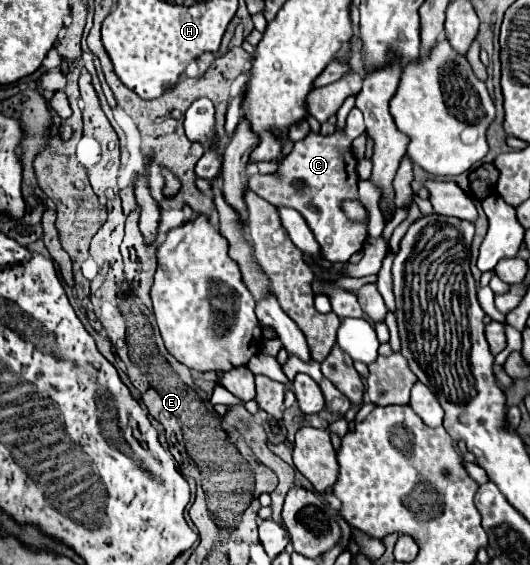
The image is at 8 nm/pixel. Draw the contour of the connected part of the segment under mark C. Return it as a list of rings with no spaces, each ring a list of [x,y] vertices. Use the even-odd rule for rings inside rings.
[[[352,108],[346,118],[344,130],[336,130],[330,136],[310,132],[304,140],[298,140],[294,144],[294,150],[284,160],[280,160],[276,174],[256,174],[248,182],[248,186],[270,204],[290,206],[298,210],[308,222],[318,246],[322,248],[322,258],[330,260],[332,264],[348,262],[352,254],[362,250],[364,240],[368,238],[368,216],[364,222],[354,222],[342,210],[344,200],[358,200],[358,162],[352,154],[352,140],[366,130],[358,114],[362,112],[358,108]],[[298,182],[302,182],[302,188],[298,188]]]

